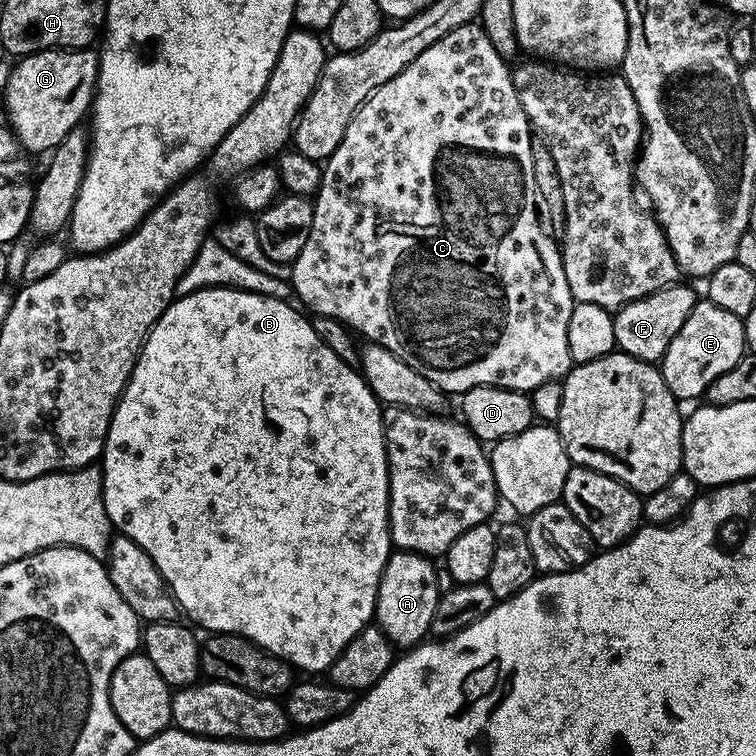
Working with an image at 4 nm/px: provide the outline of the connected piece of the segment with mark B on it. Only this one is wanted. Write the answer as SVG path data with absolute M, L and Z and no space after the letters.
M204 287L173 299L149 330L132 368L132 377L116 403L104 439L104 505L113 529L150 554L176 600L177 609L183 615L185 612L193 625L201 624L208 634L229 632L231 636L241 636L285 660L293 669L324 674L344 647L373 623L382 570L394 551L388 529L385 422L382 405L363 375L353 365L342 362L342 358L318 338L311 319L303 311L295 312L290 304L287 299L234 287Z

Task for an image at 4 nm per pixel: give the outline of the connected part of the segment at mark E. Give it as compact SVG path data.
M707 298L701 299L694 306L694 310L690 310L690 318L682 322L682 330L674 334L674 342L670 342L666 350L662 361L664 381L668 389L676 395L677 401L685 402L684 400L692 400L695 396L703 397L708 391L710 382L714 382L718 374L726 374L726 370L735 366L745 352L744 320L730 314L730 310L722 310L722 306L714 306Z

